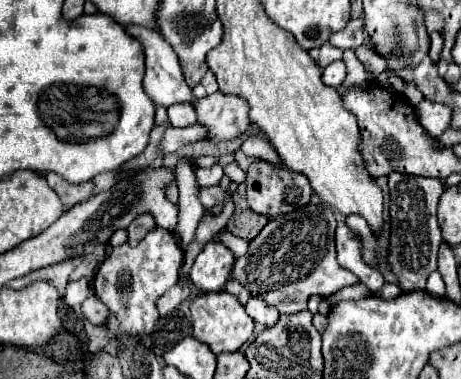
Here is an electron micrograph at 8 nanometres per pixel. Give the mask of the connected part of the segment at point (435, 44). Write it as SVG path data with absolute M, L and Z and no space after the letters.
M432 31L430 33L430 57L434 63L438 63L440 53L442 53L442 35L438 31Z

